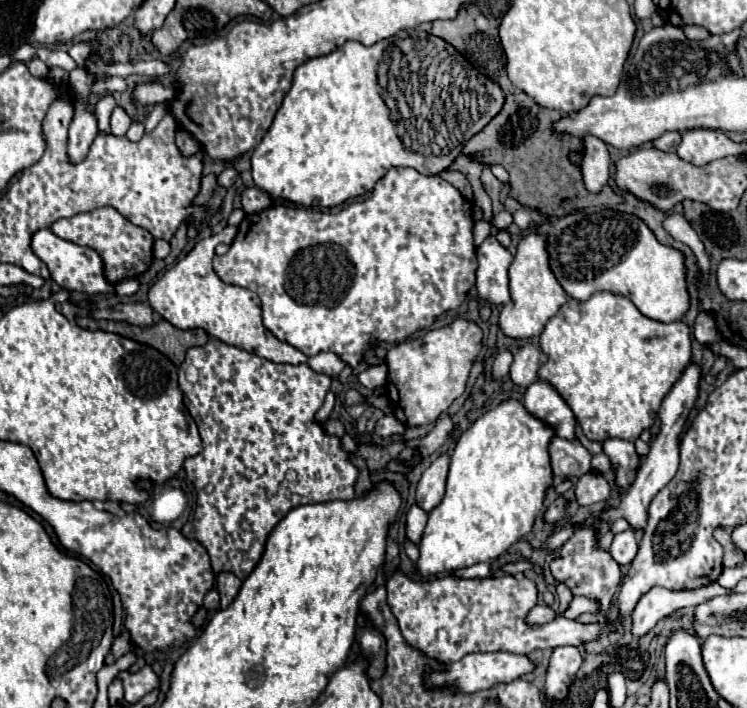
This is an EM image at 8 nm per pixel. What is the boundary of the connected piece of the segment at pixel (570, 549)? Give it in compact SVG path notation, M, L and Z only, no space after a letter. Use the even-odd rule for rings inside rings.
M580 528L564 546L560 552L560 558L556 558L550 564L550 570L554 578L562 584L566 584L574 596L588 596L588 598L598 598L602 608L600 612L608 612L614 594L620 588L620 566L614 562L614 558L598 548L596 542L596 532L592 528Z

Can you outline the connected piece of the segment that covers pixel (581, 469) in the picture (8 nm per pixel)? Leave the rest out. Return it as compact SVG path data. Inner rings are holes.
M554 436L550 440L548 454L550 454L550 464L552 464L552 474L556 478L576 480L582 474L592 470L590 468L592 456L578 440L570 442L570 440Z

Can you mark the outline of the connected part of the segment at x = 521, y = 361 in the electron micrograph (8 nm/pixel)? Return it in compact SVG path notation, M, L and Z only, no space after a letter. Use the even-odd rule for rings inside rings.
M526 344L514 354L514 362L510 366L510 380L516 386L528 388L532 382L538 380L538 368L542 364L544 356L538 346Z

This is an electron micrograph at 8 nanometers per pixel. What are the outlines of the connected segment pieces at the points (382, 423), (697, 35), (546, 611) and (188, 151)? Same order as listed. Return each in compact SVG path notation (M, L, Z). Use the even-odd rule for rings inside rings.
M386 414L382 420L378 420L376 434L380 434L382 438L390 438L392 434L404 434L404 426L392 414Z
M684 26L682 30L684 30L684 36L686 36L688 40L706 40L706 38L710 36L710 32L706 32L706 30L700 28L700 26Z
M536 604L528 614L526 614L526 624L528 626L534 626L534 624L546 624L546 622L550 622L550 620L554 620L556 618L556 612L550 608L550 606L546 606L546 604Z
M178 130L176 134L176 146L182 156L194 156L200 150L200 144L194 138L190 138L188 132L182 132L182 130Z

